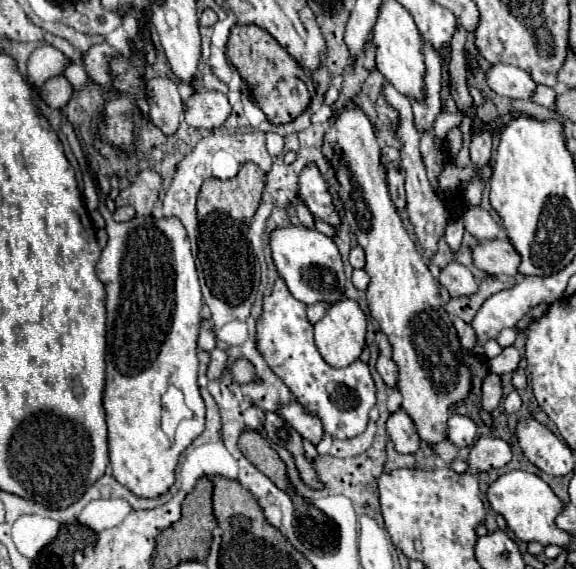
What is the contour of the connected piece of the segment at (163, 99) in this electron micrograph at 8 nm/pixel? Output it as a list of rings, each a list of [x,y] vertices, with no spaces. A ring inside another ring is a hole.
[[[152,78],[148,80],[148,98],[152,124],[166,136],[172,136],[184,118],[184,104],[178,86],[166,78]]]

